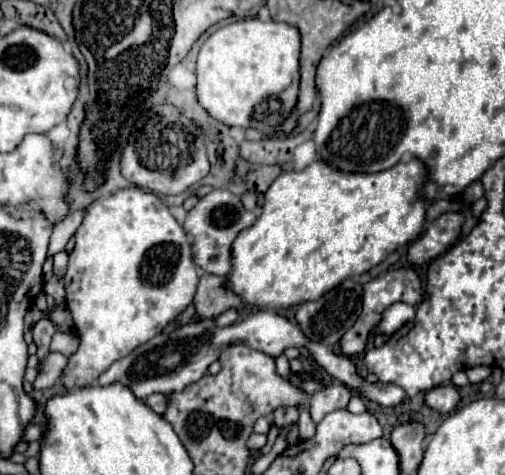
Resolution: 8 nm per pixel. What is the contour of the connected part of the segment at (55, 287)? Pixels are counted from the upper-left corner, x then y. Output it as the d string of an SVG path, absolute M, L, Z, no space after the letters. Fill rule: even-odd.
M54 277L45 281L43 292L48 293L55 299L55 306L59 306L59 304L65 301L65 287L61 278Z

